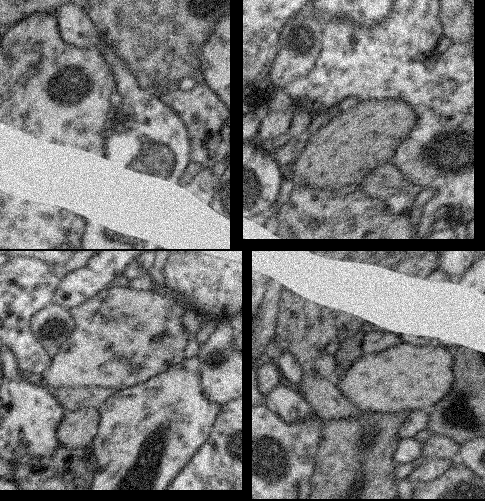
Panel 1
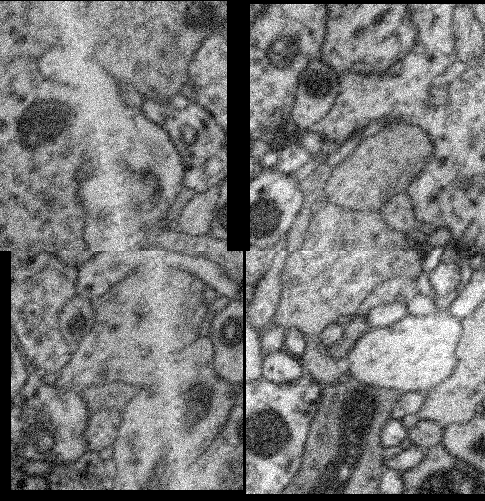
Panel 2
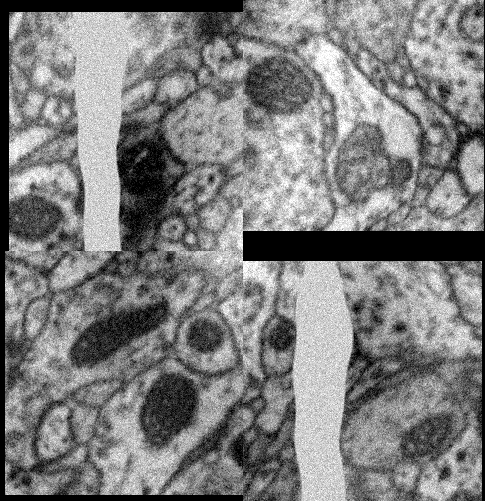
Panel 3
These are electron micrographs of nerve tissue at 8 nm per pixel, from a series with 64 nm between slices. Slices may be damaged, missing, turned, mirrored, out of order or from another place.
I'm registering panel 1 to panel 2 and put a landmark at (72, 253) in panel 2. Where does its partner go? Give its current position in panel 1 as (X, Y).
(52, 266)

